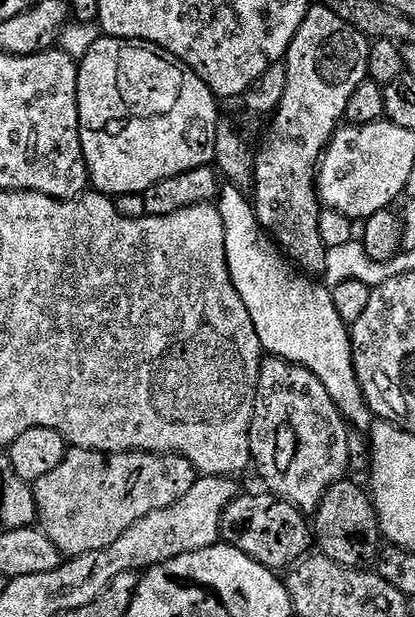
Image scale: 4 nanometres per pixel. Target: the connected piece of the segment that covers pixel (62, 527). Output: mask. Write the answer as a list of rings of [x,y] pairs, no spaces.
[[[72,450],[65,455],[62,472],[55,468],[47,478],[35,481],[38,524],[53,547],[65,557],[102,551],[139,519],[178,502],[197,479],[192,464],[180,456]]]

